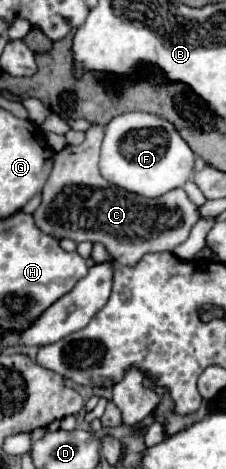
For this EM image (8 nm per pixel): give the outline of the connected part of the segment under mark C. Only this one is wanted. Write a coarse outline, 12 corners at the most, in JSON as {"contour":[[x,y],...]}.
{"contour":[[103,126],[55,154],[37,226],[121,266],[199,220],[183,188],[145,198],[99,172]]}

